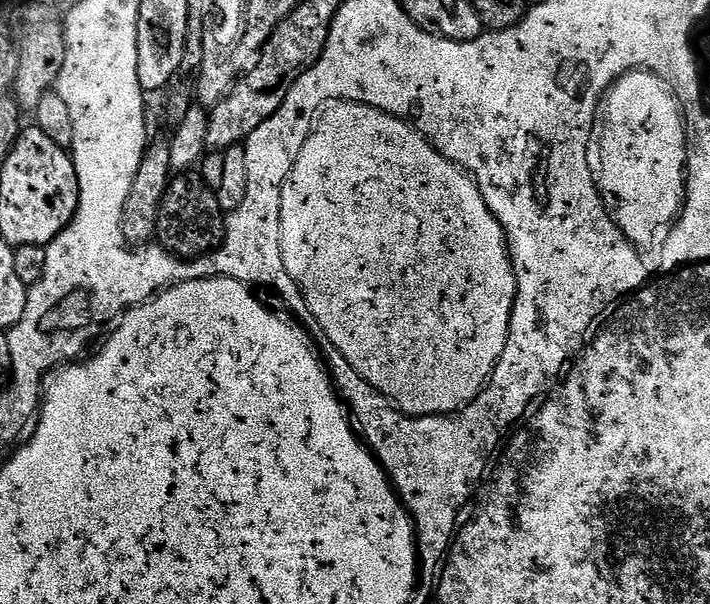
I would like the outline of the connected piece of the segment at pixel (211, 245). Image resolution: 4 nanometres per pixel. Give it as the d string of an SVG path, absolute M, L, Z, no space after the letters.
M182 174L168 185L168 193L158 214L155 239L159 247L186 261L194 261L216 251L224 242L226 213L220 208L215 191L203 179Z

